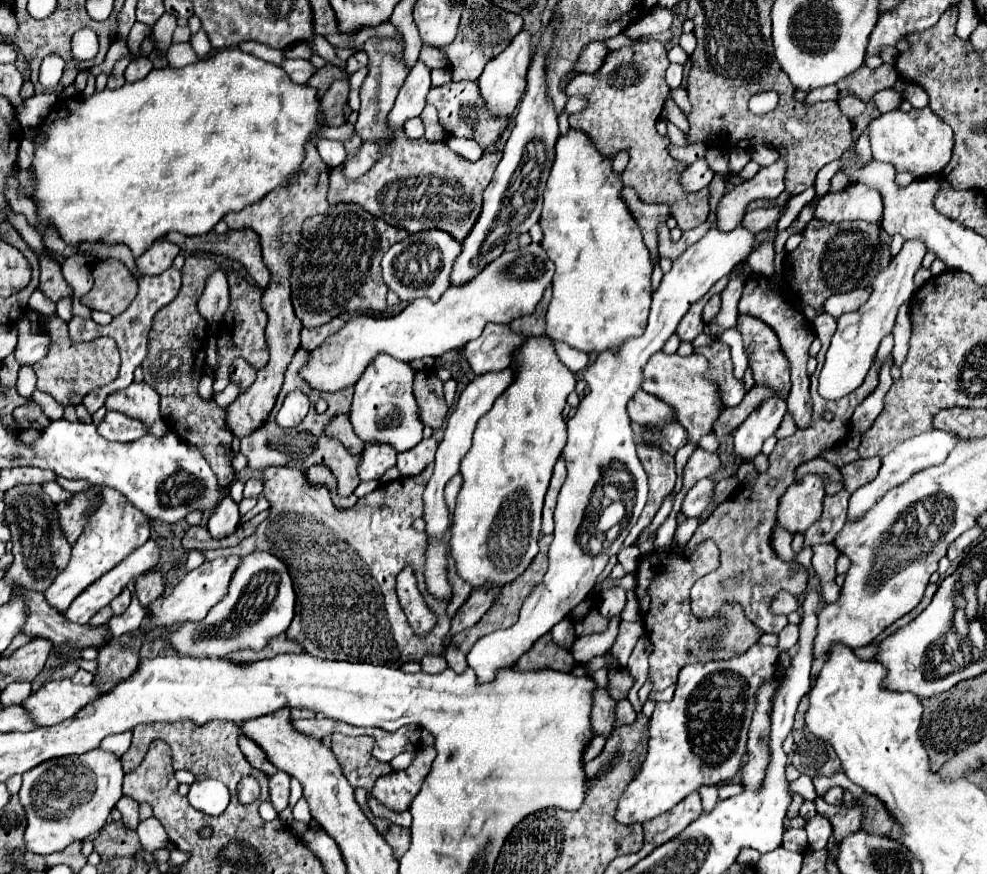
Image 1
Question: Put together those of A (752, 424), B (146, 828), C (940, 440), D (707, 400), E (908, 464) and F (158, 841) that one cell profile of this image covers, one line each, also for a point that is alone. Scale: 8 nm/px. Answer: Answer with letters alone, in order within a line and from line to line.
A
B F
C E
D

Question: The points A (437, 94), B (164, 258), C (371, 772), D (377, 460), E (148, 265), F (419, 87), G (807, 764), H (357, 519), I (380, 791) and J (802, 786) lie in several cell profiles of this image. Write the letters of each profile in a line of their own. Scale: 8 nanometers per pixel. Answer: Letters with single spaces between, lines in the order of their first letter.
A
B E
C
D
F
G
H
I
J

